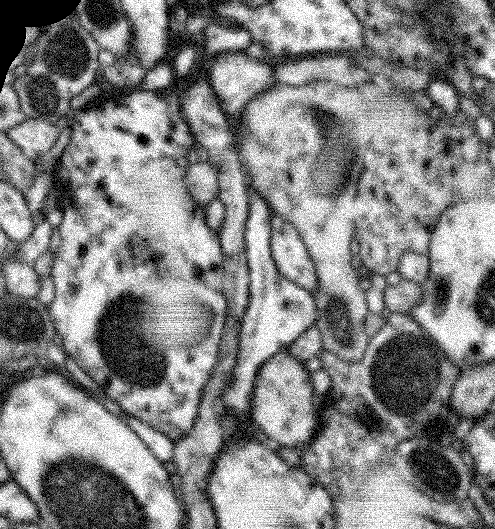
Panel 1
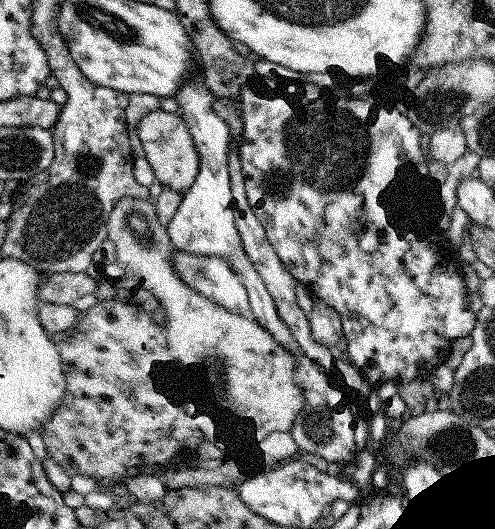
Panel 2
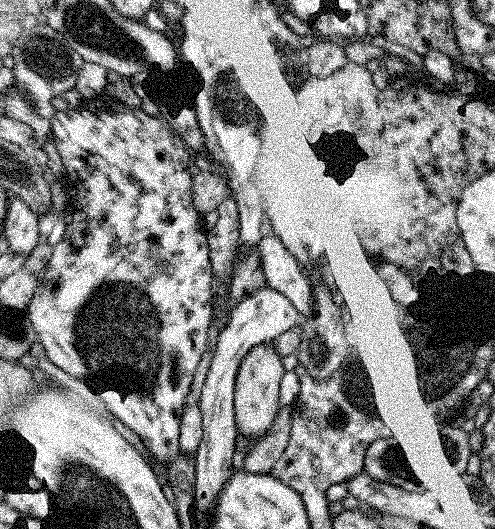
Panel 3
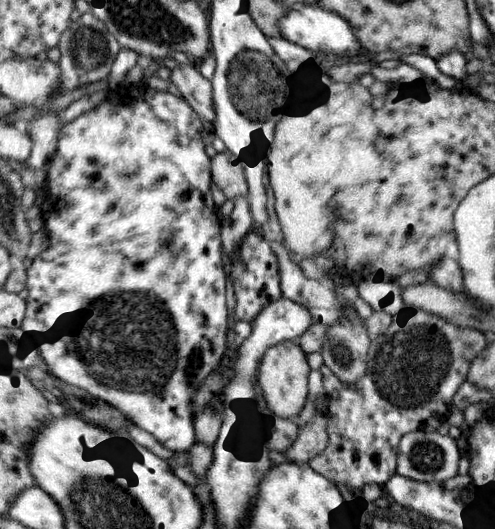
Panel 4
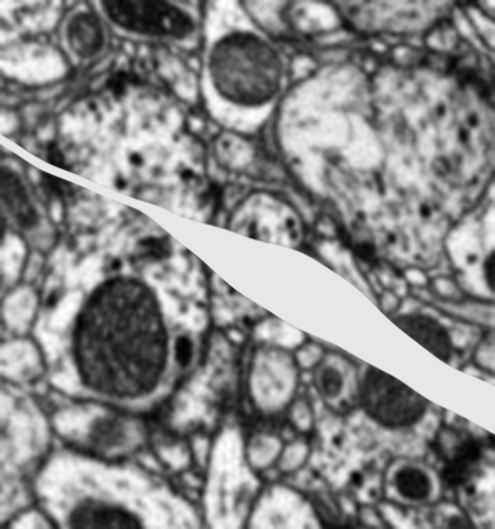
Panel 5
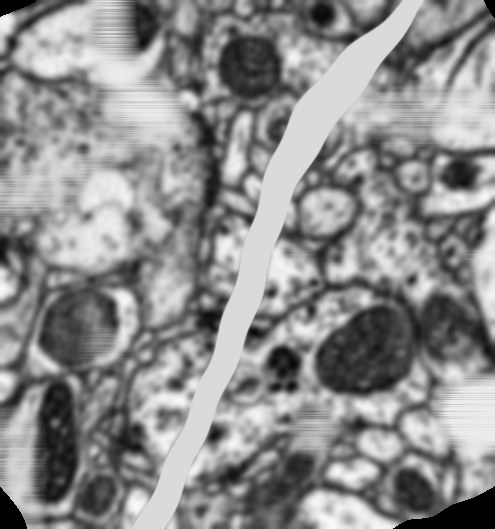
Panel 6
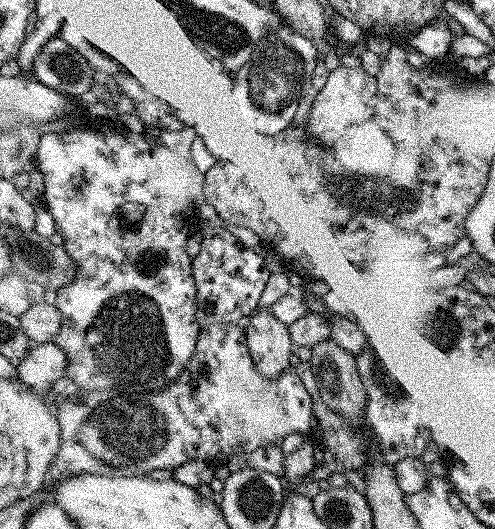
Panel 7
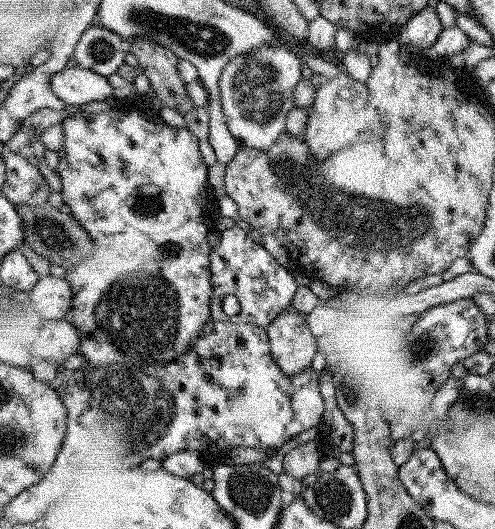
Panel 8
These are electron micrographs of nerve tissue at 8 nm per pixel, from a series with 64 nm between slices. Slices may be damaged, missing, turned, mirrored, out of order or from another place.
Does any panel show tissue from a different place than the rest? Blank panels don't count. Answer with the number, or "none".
none

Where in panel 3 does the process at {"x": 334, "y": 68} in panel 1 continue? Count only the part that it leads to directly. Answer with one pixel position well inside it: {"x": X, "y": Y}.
{"x": 324, "y": 58}

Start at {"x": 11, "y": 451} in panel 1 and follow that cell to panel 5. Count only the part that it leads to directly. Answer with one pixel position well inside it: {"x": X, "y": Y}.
{"x": 128, "y": 526}

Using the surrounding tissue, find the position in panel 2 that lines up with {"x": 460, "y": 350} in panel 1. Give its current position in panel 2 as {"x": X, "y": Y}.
{"x": 5, "y": 260}

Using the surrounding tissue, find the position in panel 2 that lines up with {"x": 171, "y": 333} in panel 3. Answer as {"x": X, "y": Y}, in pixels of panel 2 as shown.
{"x": 279, "y": 167}

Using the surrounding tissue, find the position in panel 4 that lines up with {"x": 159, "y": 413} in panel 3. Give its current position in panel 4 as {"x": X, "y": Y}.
{"x": 170, "y": 407}

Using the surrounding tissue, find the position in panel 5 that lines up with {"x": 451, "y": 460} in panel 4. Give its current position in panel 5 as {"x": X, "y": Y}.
{"x": 441, "y": 489}

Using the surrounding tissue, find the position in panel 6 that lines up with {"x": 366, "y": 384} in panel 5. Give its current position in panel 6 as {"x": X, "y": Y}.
{"x": 261, "y": 99}

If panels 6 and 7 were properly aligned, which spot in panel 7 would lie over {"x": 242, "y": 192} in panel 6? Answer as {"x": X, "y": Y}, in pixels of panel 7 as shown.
{"x": 283, "y": 294}

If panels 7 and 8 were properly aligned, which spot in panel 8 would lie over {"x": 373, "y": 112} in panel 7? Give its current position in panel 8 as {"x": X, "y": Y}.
{"x": 363, "y": 128}

